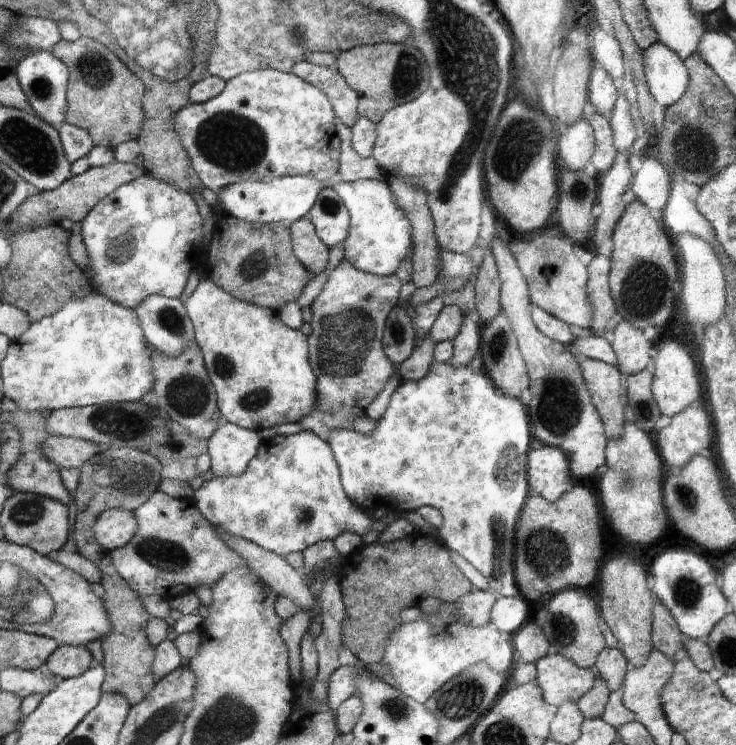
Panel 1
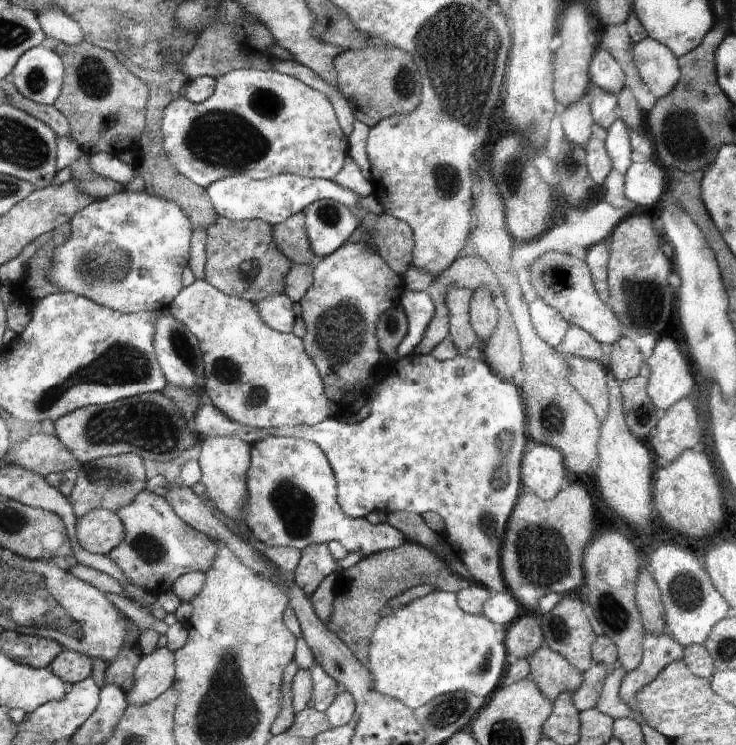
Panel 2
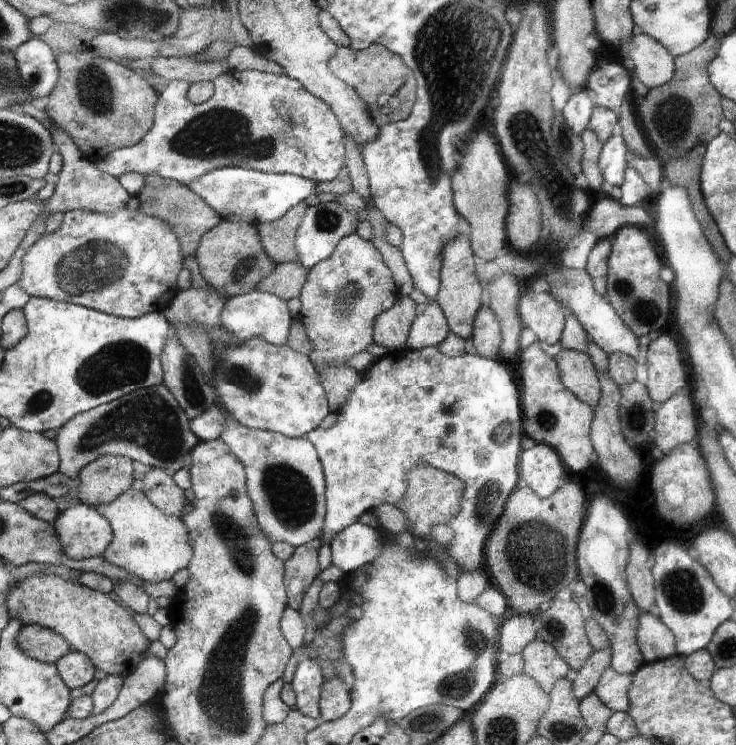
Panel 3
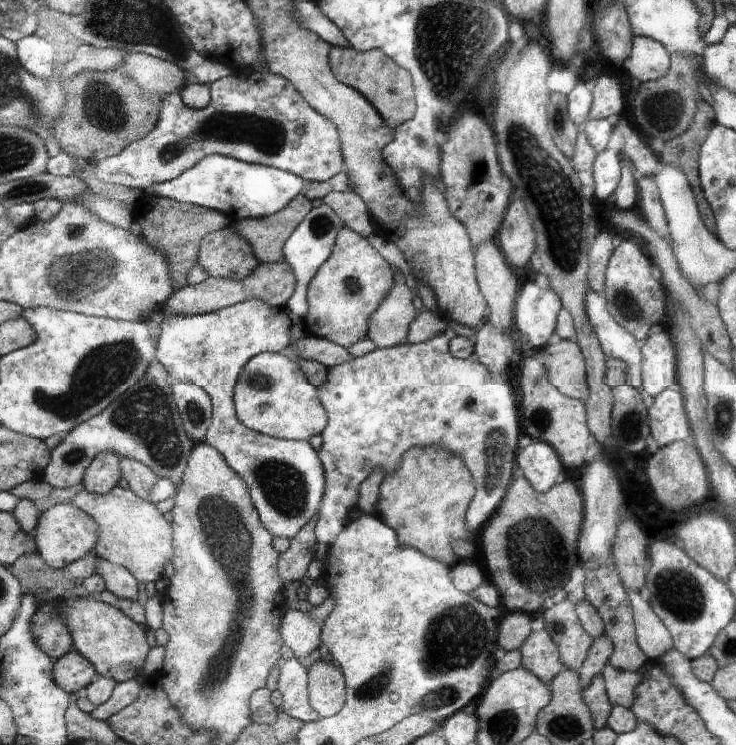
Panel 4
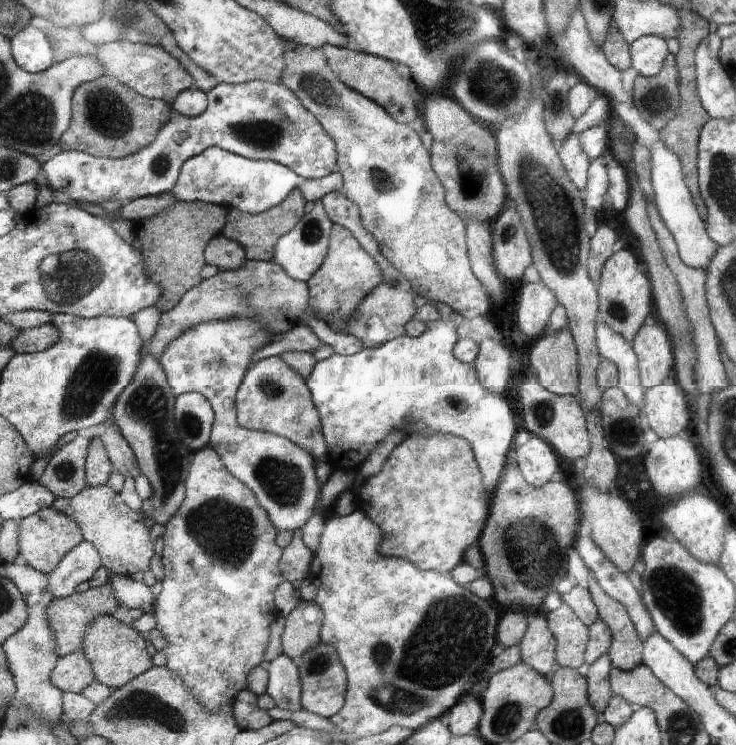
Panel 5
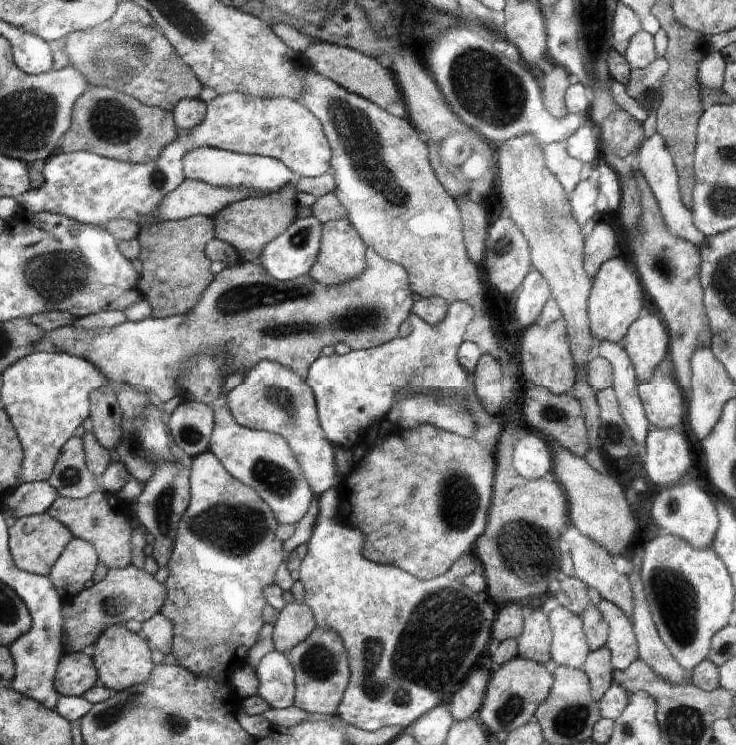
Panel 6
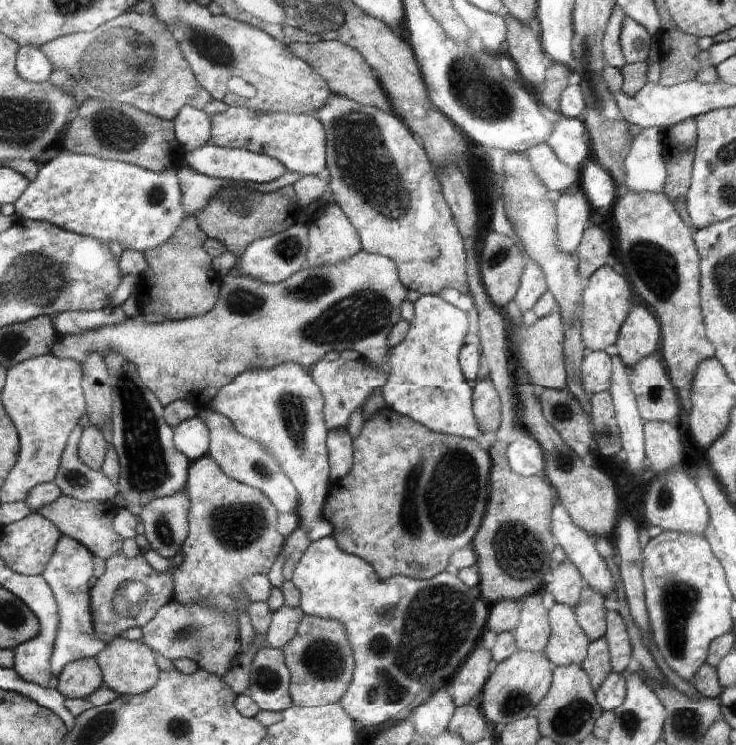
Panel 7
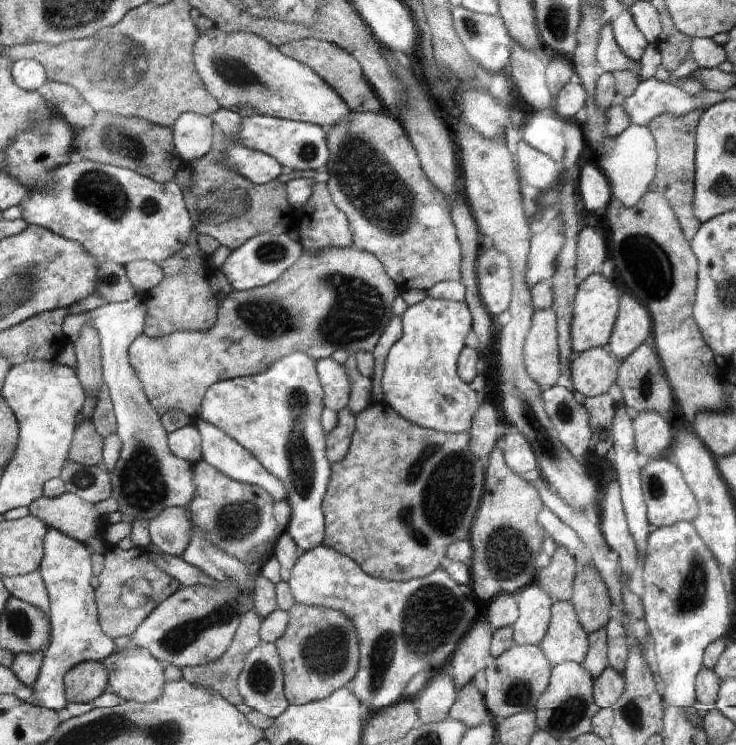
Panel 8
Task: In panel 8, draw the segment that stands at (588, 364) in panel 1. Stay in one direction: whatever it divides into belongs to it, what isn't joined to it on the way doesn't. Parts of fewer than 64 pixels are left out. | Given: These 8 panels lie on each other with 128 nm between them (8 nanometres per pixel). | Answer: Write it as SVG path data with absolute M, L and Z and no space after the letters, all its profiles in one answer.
M536 309L526 339L526 370L540 387L554 387L560 376L556 342L556 314L551 309Z

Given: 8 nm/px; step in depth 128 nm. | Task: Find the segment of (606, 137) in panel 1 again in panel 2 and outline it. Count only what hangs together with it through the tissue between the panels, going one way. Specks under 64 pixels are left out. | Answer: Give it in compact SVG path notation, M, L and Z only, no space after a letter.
M593 123L591 126L592 136L585 146L585 162L589 178L594 184L603 184L604 179L610 170L612 170L612 160L606 152L605 140L606 130L602 130L598 124Z

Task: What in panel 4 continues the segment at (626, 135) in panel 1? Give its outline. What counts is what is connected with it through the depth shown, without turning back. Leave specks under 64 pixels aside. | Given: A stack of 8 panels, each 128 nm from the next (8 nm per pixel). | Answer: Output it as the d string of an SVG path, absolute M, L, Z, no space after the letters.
M605 149L598 153L593 163L593 182L596 183L594 198L608 198L621 178L620 153Z

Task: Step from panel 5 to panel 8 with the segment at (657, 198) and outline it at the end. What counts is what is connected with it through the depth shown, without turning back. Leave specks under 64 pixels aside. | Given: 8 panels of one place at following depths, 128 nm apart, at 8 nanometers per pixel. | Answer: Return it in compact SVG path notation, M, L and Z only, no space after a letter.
M633 121L620 135L612 139L606 139L603 142L605 151L600 155L596 152L593 155L593 160L600 167L603 174L607 178L607 182L611 187L611 194L613 199L618 200L627 208L633 208L639 201L643 199L650 188L654 178L657 176L657 160L658 148L656 148L656 141L650 129L646 125L638 125Z

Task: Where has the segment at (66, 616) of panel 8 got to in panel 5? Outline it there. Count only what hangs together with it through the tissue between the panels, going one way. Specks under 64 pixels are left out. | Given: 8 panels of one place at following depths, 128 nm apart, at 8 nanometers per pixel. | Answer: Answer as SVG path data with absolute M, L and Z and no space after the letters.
M84 540L48 575L52 596L56 599L74 595L76 586L88 582L102 567L102 556L95 545Z

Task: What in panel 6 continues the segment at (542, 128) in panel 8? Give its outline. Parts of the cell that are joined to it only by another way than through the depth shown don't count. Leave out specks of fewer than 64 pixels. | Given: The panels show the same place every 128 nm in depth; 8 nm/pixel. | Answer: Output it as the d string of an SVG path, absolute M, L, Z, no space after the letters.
M593 124L580 126L565 142L566 150L572 158L584 164L598 162L598 152L601 152L600 135Z

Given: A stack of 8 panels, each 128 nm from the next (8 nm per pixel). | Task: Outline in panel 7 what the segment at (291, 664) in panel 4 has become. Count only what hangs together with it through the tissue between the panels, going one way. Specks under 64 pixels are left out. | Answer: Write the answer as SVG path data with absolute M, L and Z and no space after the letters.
M264 644L256 651L250 668L252 668L252 688L246 693L258 704L260 711L281 712L294 704L290 692L292 676L283 649Z

